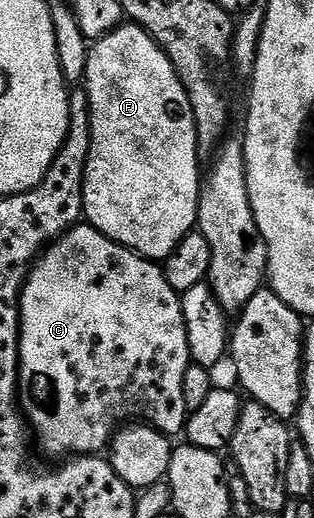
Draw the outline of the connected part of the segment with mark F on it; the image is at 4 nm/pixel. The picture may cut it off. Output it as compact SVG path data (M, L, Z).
M124 23L116 31L112 31L104 39L93 42L90 45L88 55L88 67L86 68L86 79L84 82L86 94L90 97L90 122L92 123L92 147L86 157L86 170L84 171L84 187L82 188L82 211L85 220L98 229L109 241L115 241L126 249L131 249L140 257L155 263L165 262L172 251L188 236L195 232L198 224L198 196L202 194L203 174L198 173L198 132L194 126L194 116L188 95L184 91L182 81L178 78L178 72L172 67L168 55L141 27L133 23Z

